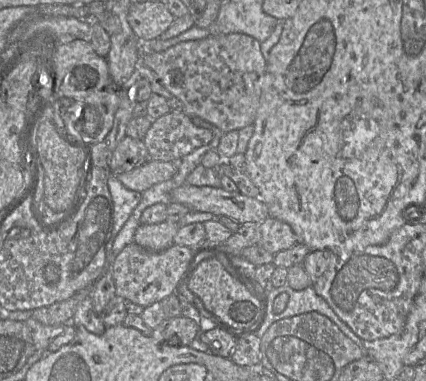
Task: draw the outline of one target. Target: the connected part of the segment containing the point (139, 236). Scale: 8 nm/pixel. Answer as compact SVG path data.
M167 220L158 224L140 224L135 231L133 242L148 251L161 252L174 244L178 229L178 223Z

